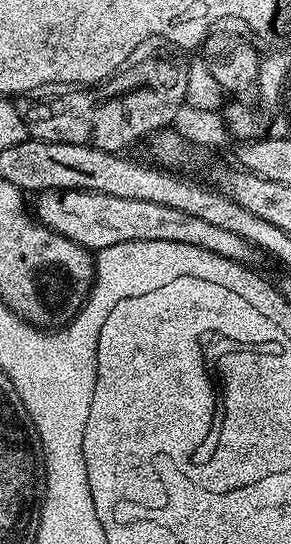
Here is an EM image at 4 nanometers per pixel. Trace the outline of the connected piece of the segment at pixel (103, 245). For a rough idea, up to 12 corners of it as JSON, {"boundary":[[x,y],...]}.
{"boundary":[[42,191],[35,218],[93,252],[178,241],[255,268],[260,248],[202,217],[101,191]]}

